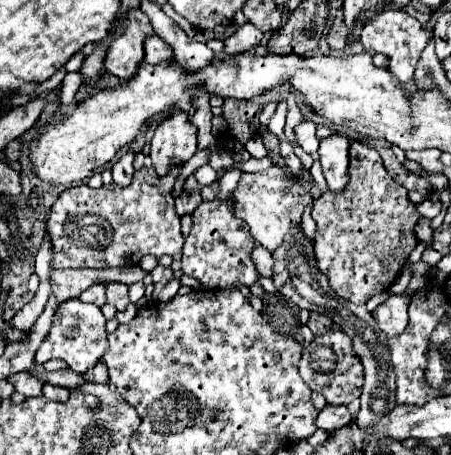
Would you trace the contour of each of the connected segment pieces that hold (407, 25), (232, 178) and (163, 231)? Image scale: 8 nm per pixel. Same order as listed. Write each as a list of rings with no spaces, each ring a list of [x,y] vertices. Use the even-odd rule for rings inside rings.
[[[383,11],[377,19],[369,21],[361,31],[361,43],[363,43],[365,51],[369,51],[373,55],[375,53],[389,55],[389,69],[393,71],[393,75],[399,81],[405,81],[405,83],[413,81],[417,61],[419,61],[423,49],[427,47],[427,41],[431,41],[431,37],[433,37],[431,29],[425,29],[423,25],[419,25],[417,19],[413,19],[405,11]]]
[[[241,169],[227,171],[227,173],[219,179],[219,191],[215,199],[226,200],[227,196],[237,187],[237,177],[239,177],[239,175],[241,175]]]
[[[153,167],[135,171],[133,183],[127,189],[111,187],[91,189],[87,185],[63,191],[47,219],[47,237],[53,247],[53,269],[79,267],[125,267],[137,265],[141,257],[173,255],[183,249],[181,223],[175,213],[171,189],[181,169],[173,169],[169,177],[157,177]]]

